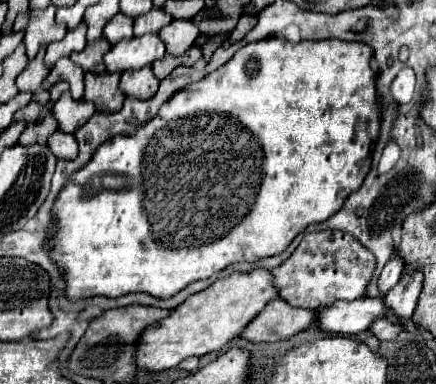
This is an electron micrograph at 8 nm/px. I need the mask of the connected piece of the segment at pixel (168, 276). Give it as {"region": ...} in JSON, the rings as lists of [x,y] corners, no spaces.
{"region":[[[274,37],[262,39],[258,43],[248,43],[238,49],[238,53],[228,63],[224,63],[198,83],[190,83],[174,97],[170,97],[170,101],[160,107],[156,119],[144,123],[136,133],[112,137],[102,147],[98,147],[90,163],[84,165],[68,181],[68,185],[60,191],[54,203],[56,233],[50,237],[50,247],[54,261],[66,275],[66,297],[118,297],[134,291],[146,291],[148,295],[168,299],[190,283],[208,279],[228,265],[242,261],[258,261],[262,257],[282,253],[282,249],[286,249],[292,239],[302,233],[302,227],[308,227],[310,223],[322,223],[334,213],[338,213],[346,197],[358,191],[362,181],[370,173],[370,151],[380,133],[382,107],[378,101],[378,91],[374,89],[376,71],[370,69],[372,53],[374,51],[364,43],[348,43],[338,39],[300,41],[294,45],[284,37]]]}

